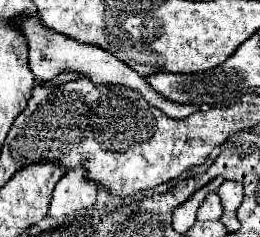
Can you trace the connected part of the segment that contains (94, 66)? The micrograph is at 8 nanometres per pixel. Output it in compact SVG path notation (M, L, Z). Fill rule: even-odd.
M22 18L18 22L18 28L24 30L24 36L28 40L28 60L30 60L30 70L34 72L36 80L52 80L56 78L58 74L62 72L80 72L84 76L88 76L94 84L120 84L120 86L126 86L126 88L132 88L132 90L138 90L142 92L142 96L152 104L156 106L158 110L162 110L164 114L168 114L170 118L176 118L176 120L182 120L186 116L190 116L192 112L198 110L198 106L190 106L190 104L176 104L176 102L170 102L166 98L162 98L160 94L156 94L150 84L138 76L132 68L128 68L122 60L118 60L116 56L112 56L110 52L98 48L98 46L88 46L88 44L80 44L80 42L74 42L74 40L62 40L62 42L56 42L56 32L44 28L40 24L38 18Z

